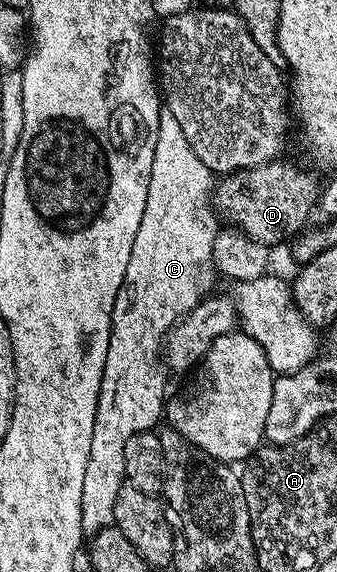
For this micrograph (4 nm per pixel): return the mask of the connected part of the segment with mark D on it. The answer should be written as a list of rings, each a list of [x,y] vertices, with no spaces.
[[[276,159],[255,169],[226,174],[214,186],[214,206],[220,216],[229,219],[233,222],[230,224],[252,240],[268,247],[299,235],[320,198],[321,181],[291,163],[281,162]]]

